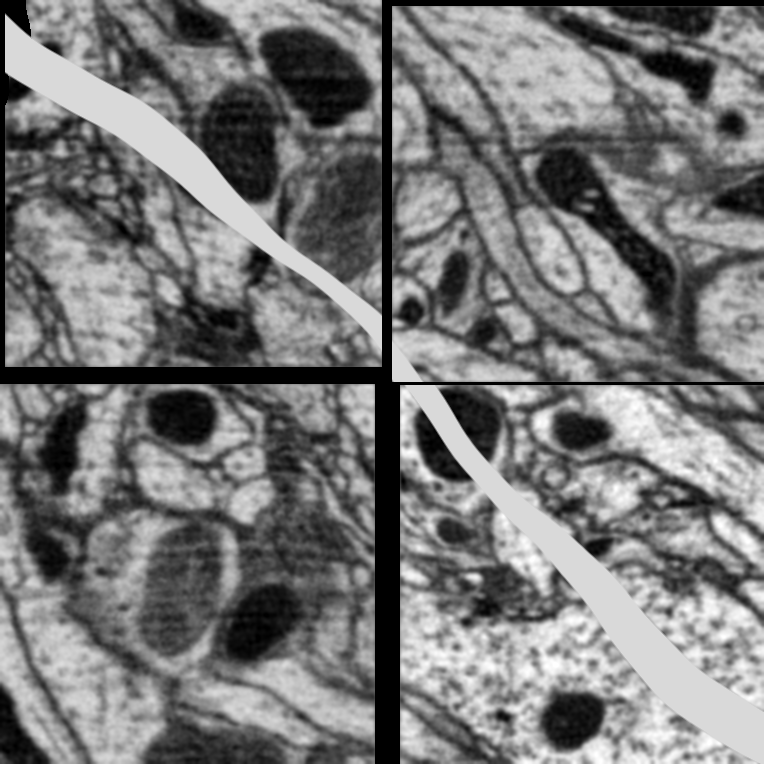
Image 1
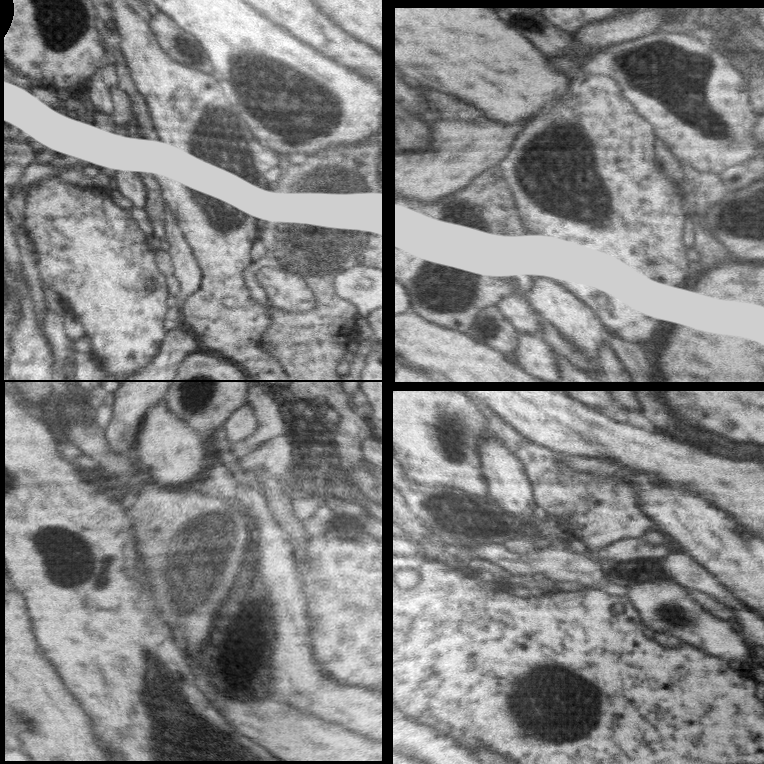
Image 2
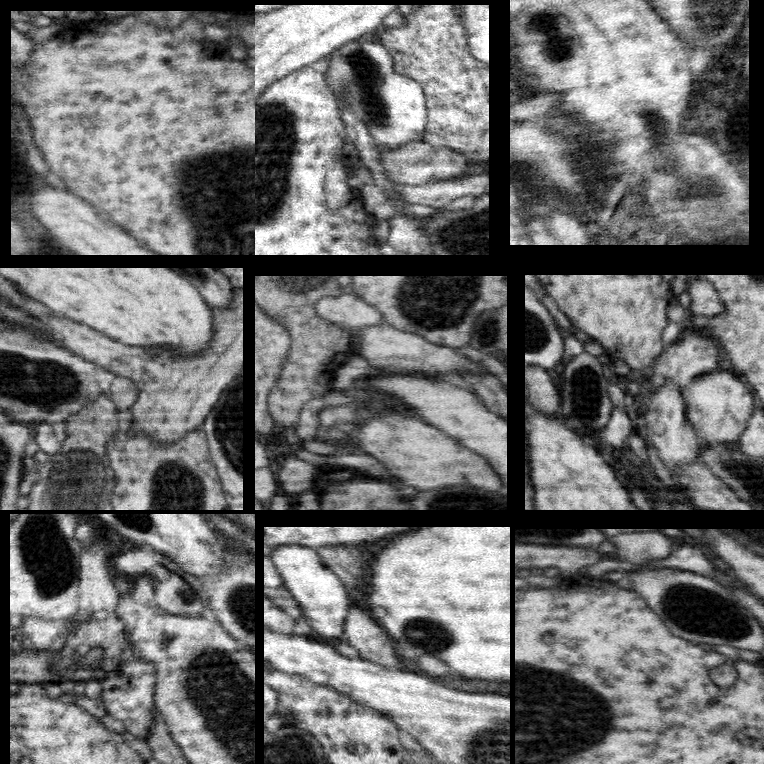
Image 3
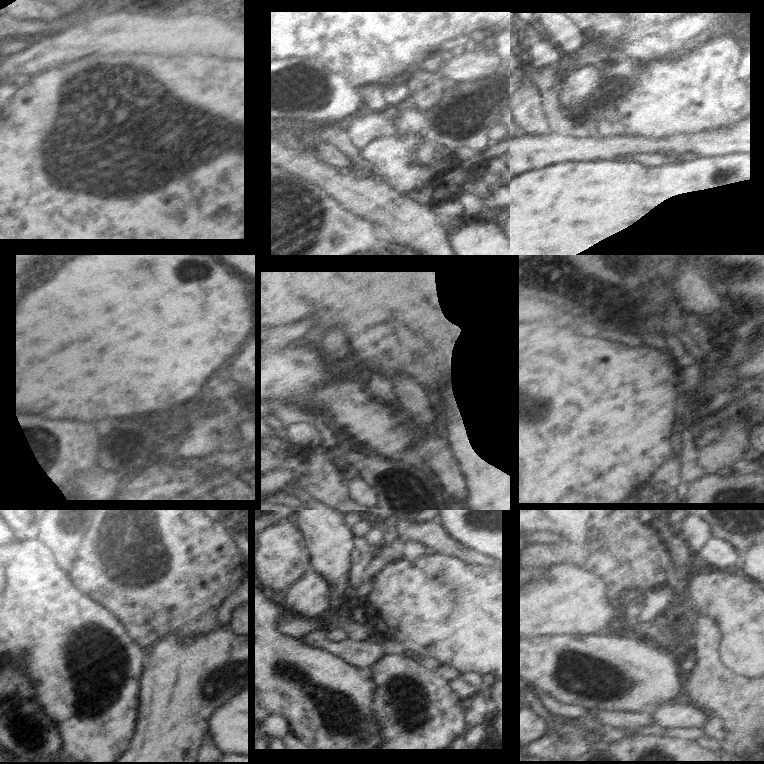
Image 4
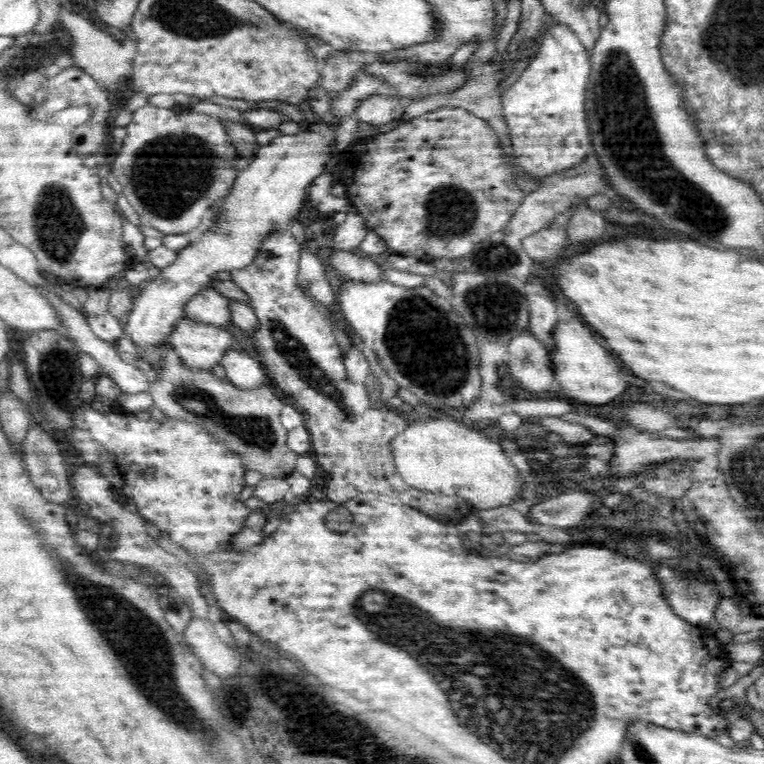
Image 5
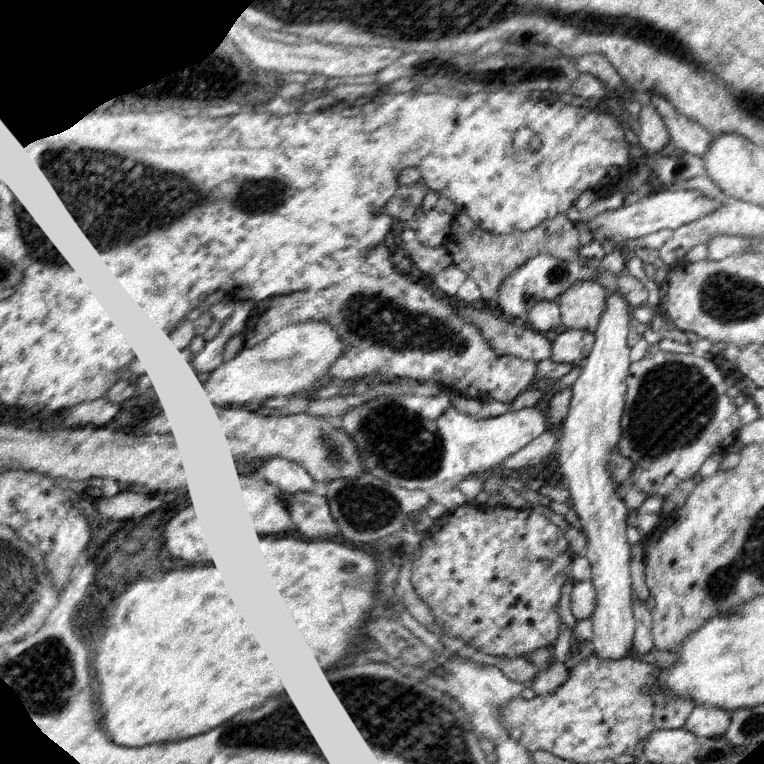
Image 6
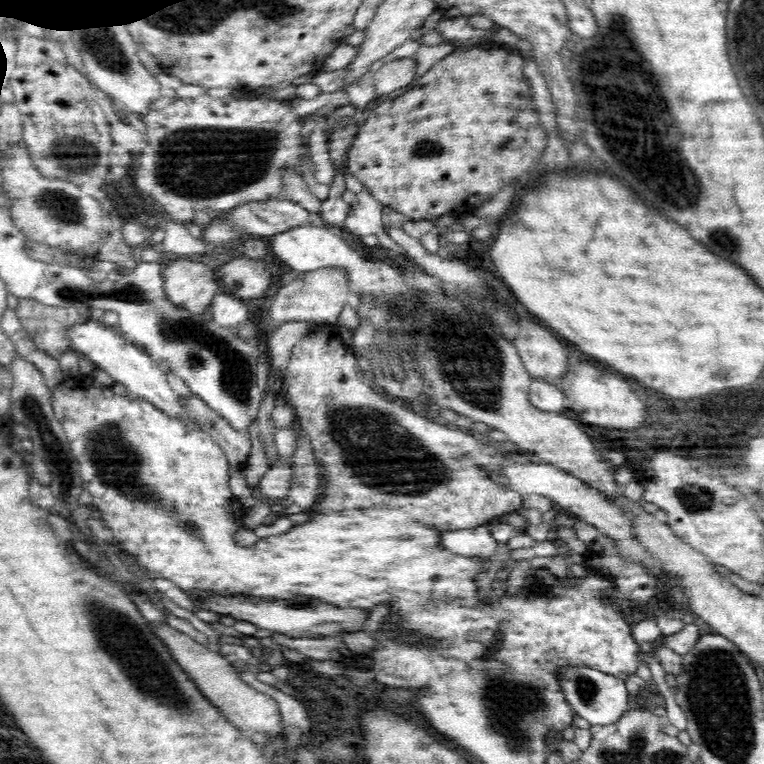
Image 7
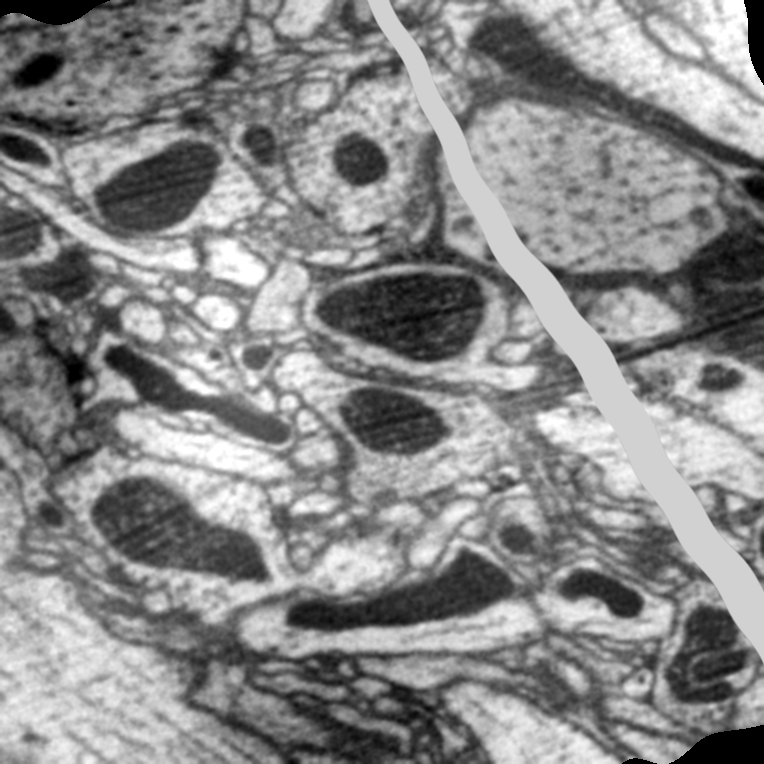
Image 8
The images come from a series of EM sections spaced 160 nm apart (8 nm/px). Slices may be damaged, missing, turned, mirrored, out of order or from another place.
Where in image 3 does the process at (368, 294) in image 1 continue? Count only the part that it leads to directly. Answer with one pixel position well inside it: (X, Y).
(349, 312)

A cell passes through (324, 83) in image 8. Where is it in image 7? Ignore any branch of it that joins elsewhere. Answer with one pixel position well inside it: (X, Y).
(393, 78)

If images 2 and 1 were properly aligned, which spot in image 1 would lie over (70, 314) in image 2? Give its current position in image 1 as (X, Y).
(39, 285)

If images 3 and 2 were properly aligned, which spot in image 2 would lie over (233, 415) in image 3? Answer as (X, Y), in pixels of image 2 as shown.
(541, 141)

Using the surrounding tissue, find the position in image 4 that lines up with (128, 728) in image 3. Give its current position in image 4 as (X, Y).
(418, 661)

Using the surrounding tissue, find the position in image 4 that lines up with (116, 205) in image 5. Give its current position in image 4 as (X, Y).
(428, 661)

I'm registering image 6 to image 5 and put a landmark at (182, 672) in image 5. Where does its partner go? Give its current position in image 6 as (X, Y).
(352, 24)

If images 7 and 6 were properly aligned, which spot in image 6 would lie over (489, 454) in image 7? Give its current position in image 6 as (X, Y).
(299, 379)

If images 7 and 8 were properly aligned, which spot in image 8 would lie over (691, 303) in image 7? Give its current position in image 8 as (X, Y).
(656, 182)

